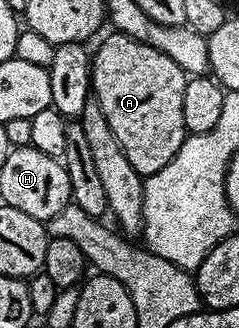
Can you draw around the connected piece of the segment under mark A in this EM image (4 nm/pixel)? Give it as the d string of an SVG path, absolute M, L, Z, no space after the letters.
M111 34L99 49L94 49L91 62L94 99L98 100L105 118L109 118L109 126L113 126L113 134L117 134L117 142L121 142L129 162L133 162L139 175L144 178L161 170L161 166L170 162L183 145L185 129L181 114L181 98L185 98L188 79L187 73L181 70L181 66L177 66L177 62L173 62L173 58L128 36Z

